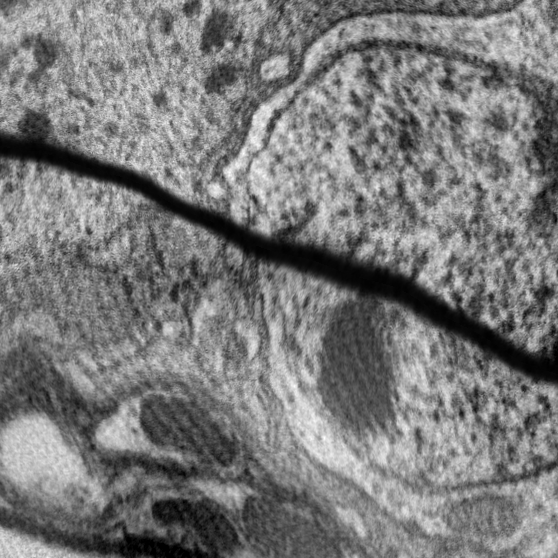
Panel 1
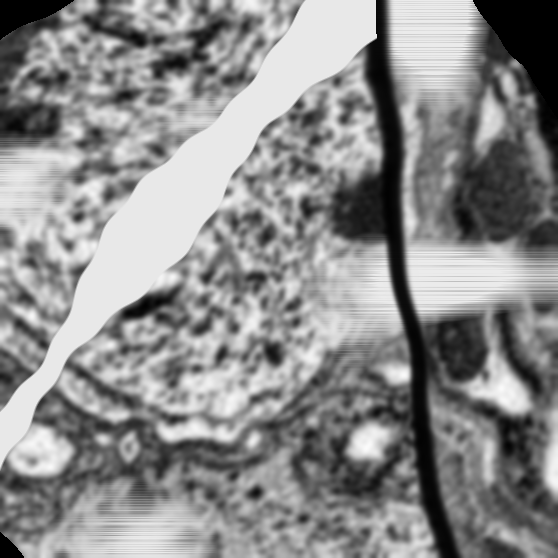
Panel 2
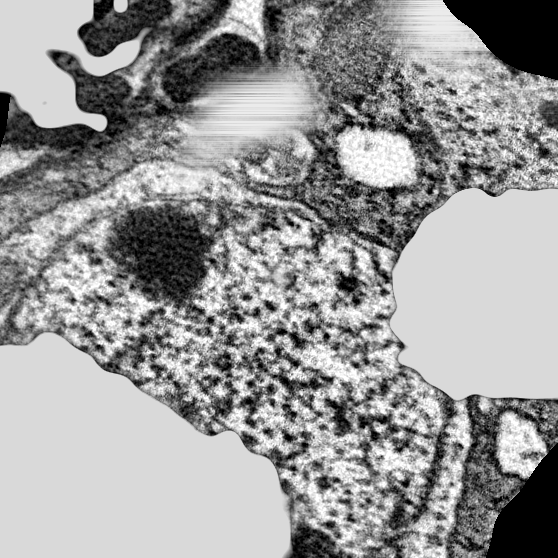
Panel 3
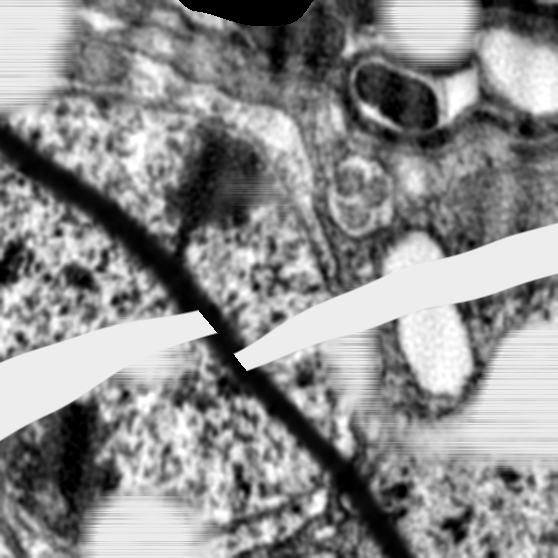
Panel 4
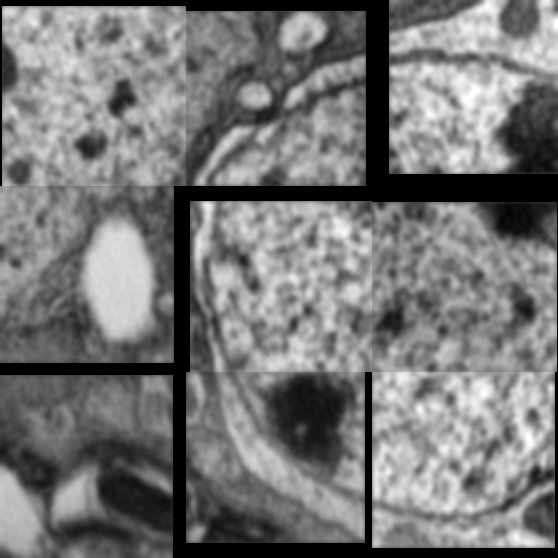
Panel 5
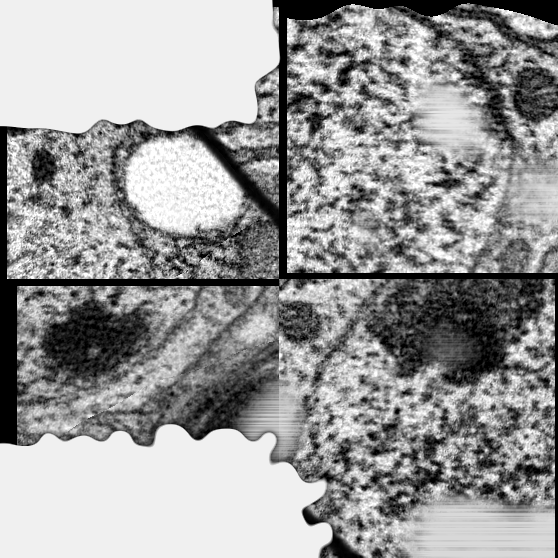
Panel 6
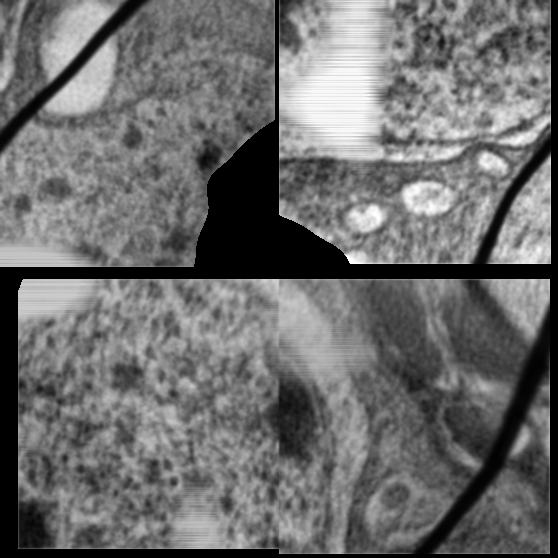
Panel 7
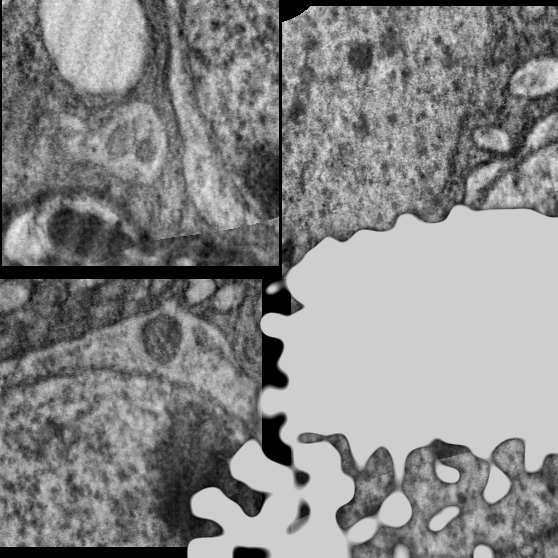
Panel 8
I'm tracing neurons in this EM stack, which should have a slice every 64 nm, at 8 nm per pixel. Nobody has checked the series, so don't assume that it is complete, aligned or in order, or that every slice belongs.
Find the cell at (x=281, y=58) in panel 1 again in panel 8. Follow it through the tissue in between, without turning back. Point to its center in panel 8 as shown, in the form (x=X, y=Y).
(x=495, y=139)

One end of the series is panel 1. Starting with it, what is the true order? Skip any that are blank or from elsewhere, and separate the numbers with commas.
1, 2, 3, 4, 5, 6, 7, 8

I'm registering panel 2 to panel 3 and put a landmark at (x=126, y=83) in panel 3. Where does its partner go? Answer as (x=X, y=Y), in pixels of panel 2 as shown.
(x=501, y=241)

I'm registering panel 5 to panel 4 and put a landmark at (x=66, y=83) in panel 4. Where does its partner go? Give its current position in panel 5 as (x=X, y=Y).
(x=434, y=525)

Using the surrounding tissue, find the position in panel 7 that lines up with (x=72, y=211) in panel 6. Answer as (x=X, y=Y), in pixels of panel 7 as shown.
(x=102, y=167)

